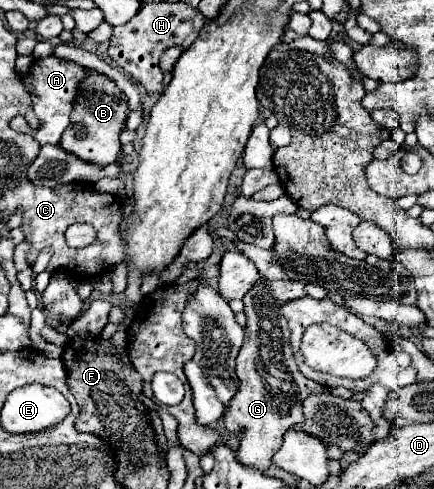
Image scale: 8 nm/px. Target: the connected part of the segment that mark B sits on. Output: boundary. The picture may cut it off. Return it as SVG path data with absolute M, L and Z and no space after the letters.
M90 70L88 76L82 80L74 108L72 118L78 122L72 122L66 132L62 134L62 148L86 162L94 162L98 166L106 166L116 162L116 156L120 152L120 132L126 128L128 118L128 98L124 92L116 86L116 82L104 74L98 74L96 70Z

